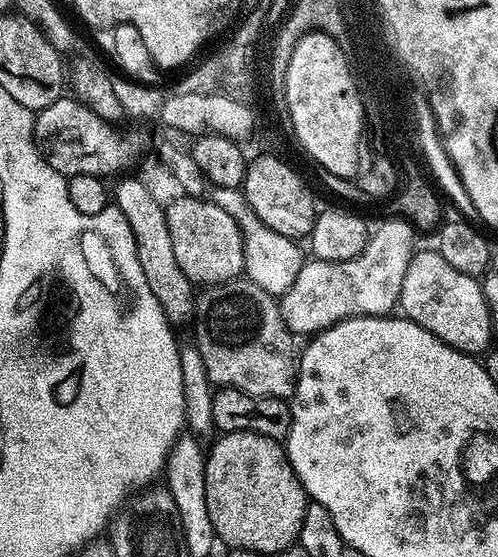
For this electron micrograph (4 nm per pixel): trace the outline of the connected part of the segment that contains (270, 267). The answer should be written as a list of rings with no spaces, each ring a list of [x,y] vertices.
[[[212,186],[210,190],[210,201],[222,212],[230,212],[238,224],[238,228],[244,234],[246,243],[246,253],[244,256],[244,274],[247,281],[258,284],[267,294],[273,296],[282,296],[294,284],[298,276],[300,267],[304,265],[305,255],[300,255],[300,250],[295,241],[270,228],[266,228],[255,212],[250,208],[248,201],[244,196],[243,189],[235,190],[234,188],[222,188],[221,186]]]

